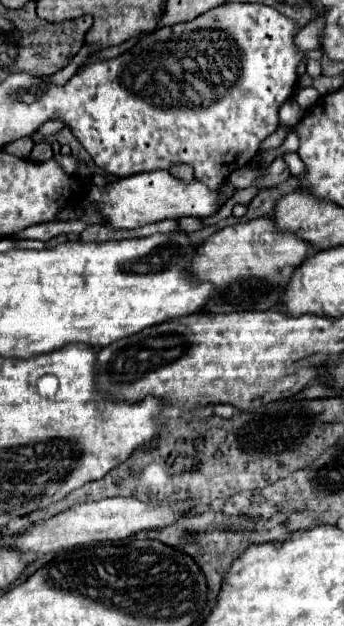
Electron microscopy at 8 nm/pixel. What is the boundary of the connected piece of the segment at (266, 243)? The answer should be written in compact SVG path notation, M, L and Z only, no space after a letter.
M257 218L227 226L209 236L193 260L193 276L217 288L217 296L205 304L203 312L227 314L239 310L269 310L277 306L293 270L311 254L311 246L295 234L277 230L273 218Z

